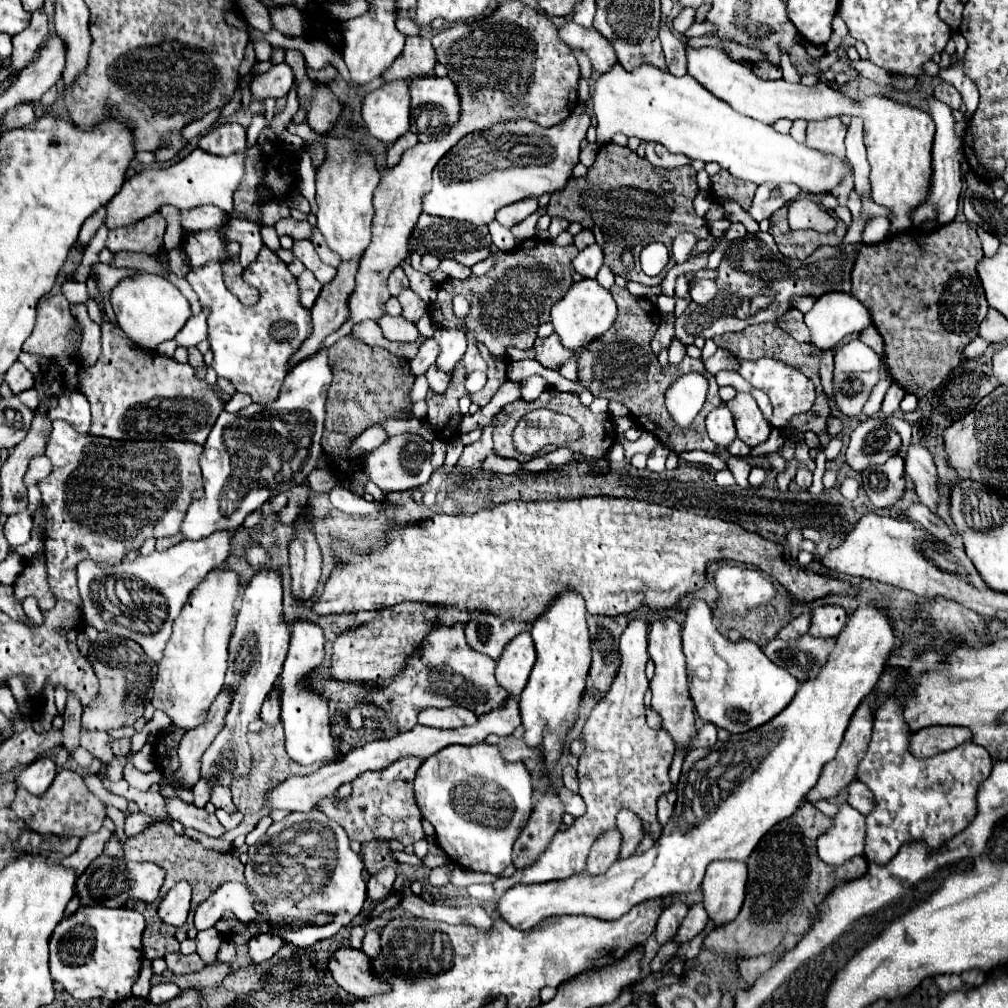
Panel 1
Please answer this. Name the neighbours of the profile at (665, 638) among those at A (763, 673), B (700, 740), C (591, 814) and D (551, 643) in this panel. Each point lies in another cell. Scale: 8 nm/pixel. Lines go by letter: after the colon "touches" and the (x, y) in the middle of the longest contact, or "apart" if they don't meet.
A: touches (686, 670)
B: touches (691, 739)
C: touches (647, 645)
D: apart

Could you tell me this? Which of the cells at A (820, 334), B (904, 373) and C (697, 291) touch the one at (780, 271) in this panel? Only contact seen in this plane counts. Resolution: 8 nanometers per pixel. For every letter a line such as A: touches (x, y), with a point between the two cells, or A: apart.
A: touches (834, 291)
B: touches (852, 268)
C: touches (711, 299)

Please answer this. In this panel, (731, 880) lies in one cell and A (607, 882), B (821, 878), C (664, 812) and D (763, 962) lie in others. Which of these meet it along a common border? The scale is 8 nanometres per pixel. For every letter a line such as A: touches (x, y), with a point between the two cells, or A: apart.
A: touches (716, 860)
B: touches (743, 901)
C: apart
D: apart

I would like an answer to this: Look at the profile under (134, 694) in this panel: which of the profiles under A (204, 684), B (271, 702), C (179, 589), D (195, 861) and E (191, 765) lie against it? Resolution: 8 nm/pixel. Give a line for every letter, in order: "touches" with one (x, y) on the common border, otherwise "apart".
A: touches (152, 683)
B: apart
C: touches (131, 640)
D: apart
E: apart

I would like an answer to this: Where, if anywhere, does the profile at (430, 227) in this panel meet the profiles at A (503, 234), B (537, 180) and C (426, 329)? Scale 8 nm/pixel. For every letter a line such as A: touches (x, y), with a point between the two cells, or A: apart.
A: touches (490, 235)
B: touches (450, 219)
C: apart

